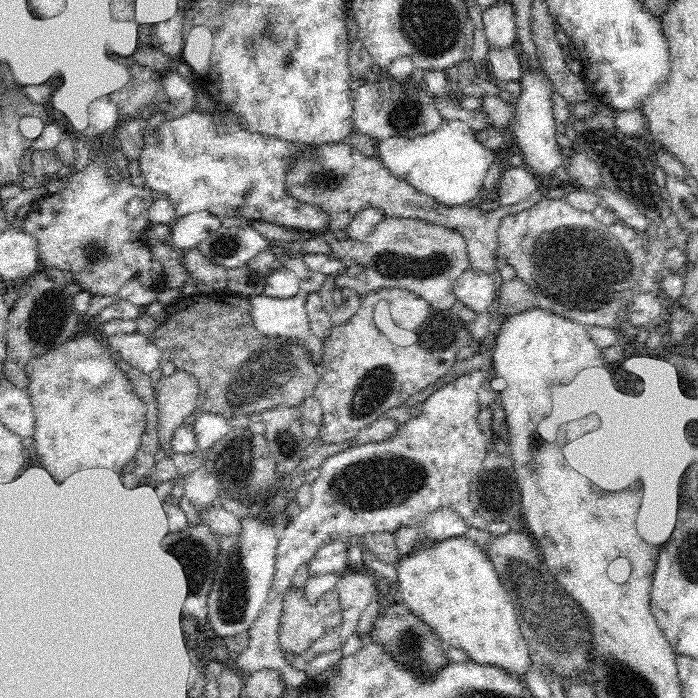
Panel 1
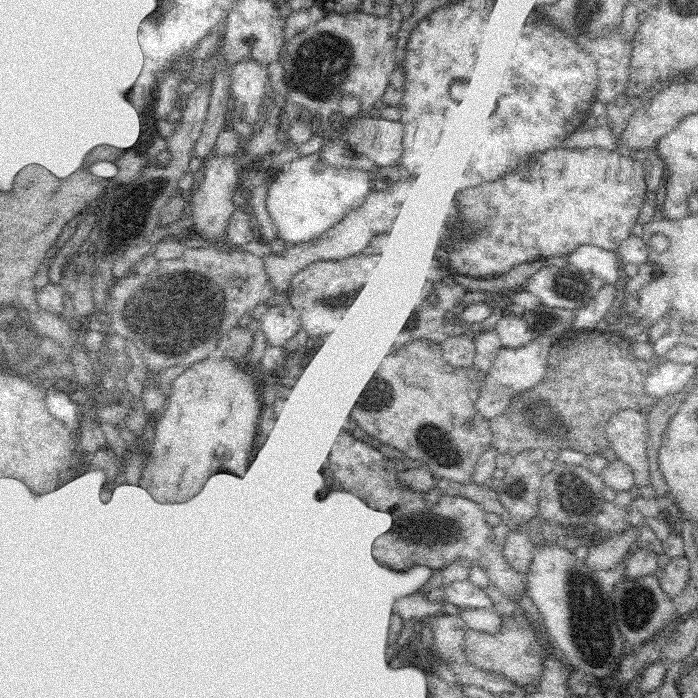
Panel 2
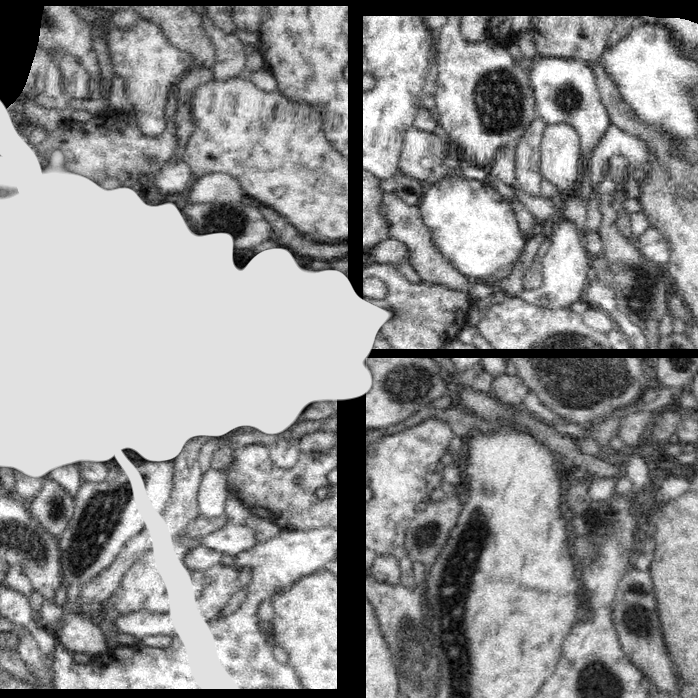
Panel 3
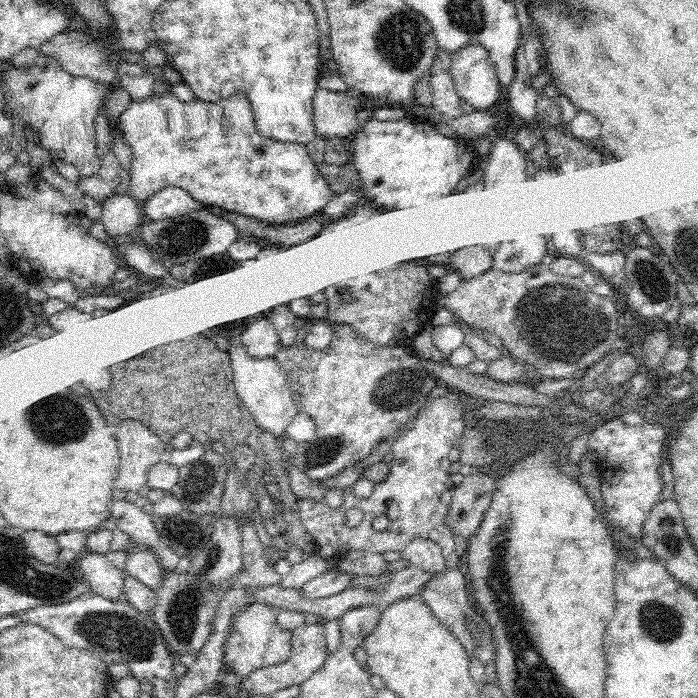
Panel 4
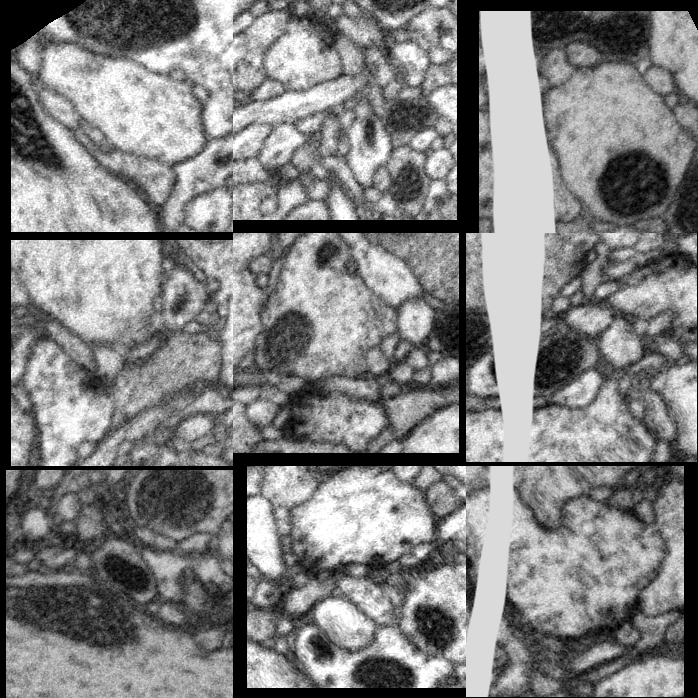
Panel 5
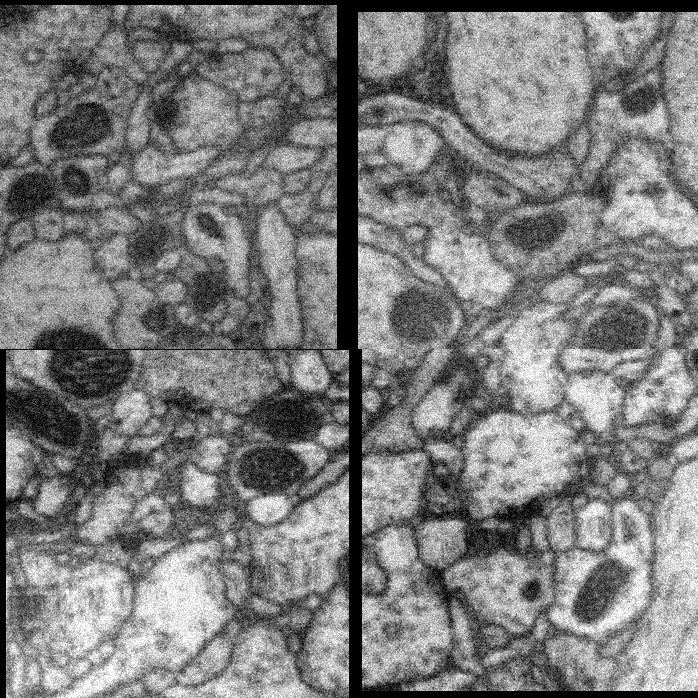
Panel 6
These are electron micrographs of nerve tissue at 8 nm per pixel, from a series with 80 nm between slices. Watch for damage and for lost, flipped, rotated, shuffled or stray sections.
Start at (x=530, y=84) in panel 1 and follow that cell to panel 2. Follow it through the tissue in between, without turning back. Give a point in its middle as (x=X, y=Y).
(x=211, y=206)

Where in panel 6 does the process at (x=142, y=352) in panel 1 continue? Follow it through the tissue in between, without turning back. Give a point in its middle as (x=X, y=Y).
(x=133, y=408)

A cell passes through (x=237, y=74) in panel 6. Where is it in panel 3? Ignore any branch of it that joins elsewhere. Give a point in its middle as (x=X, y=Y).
(x=222, y=582)

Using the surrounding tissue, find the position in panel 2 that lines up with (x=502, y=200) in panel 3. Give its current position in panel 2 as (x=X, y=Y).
(x=292, y=160)

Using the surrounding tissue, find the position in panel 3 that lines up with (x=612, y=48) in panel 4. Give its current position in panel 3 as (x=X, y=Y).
(x=696, y=182)

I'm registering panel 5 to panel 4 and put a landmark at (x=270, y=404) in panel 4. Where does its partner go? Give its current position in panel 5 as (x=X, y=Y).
(x=382, y=273)

